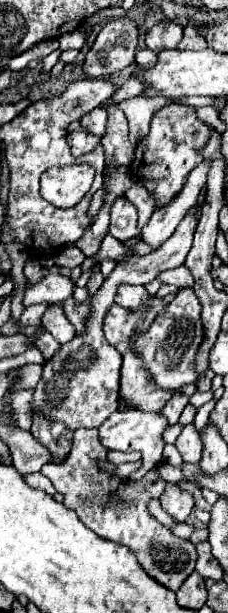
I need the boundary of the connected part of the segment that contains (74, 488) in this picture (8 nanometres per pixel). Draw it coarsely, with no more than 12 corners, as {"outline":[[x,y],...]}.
{"outline":[[96,428],[74,432],[66,462],[42,474],[100,538],[128,546],[176,592],[192,542],[146,508],[164,492],[110,476]]}

